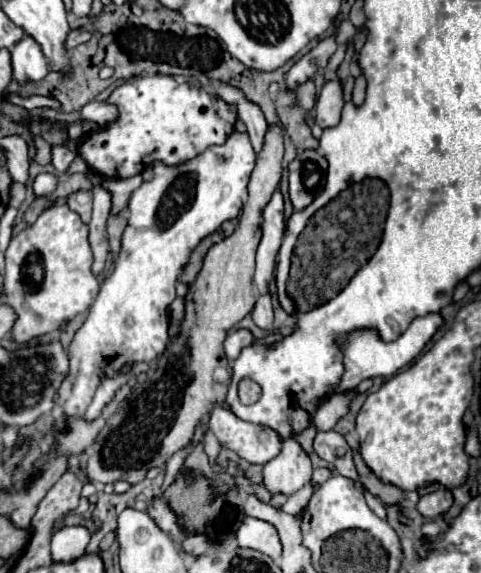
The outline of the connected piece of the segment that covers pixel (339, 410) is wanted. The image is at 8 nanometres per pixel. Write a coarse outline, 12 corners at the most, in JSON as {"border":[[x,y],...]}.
{"border":[[365,379],[353,393],[331,394],[317,407],[313,421],[321,431],[347,414],[349,403],[373,381]]}

